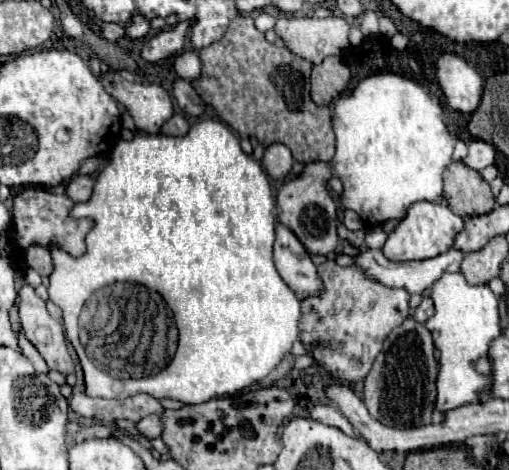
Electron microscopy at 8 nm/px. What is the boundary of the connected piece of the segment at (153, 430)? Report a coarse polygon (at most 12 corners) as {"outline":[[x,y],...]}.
{"outline":[[147,416],[135,424],[139,436],[153,440],[163,432],[159,416]]}

